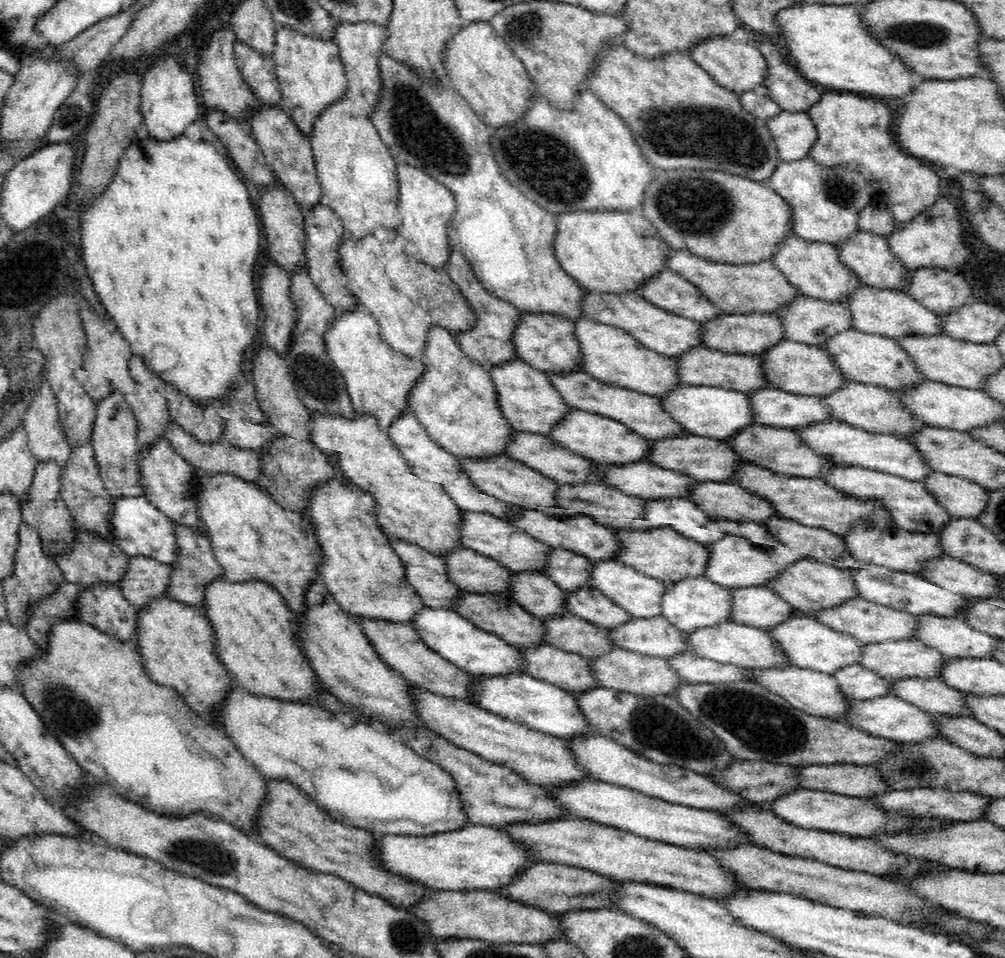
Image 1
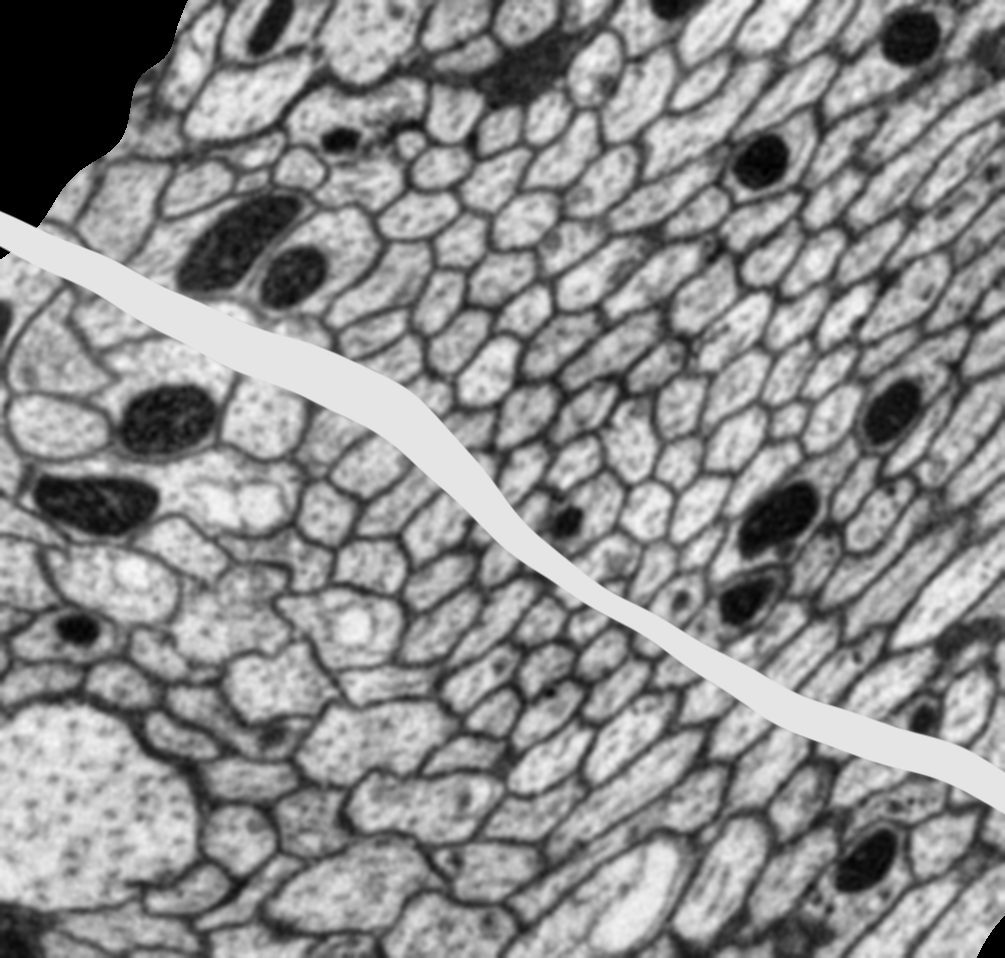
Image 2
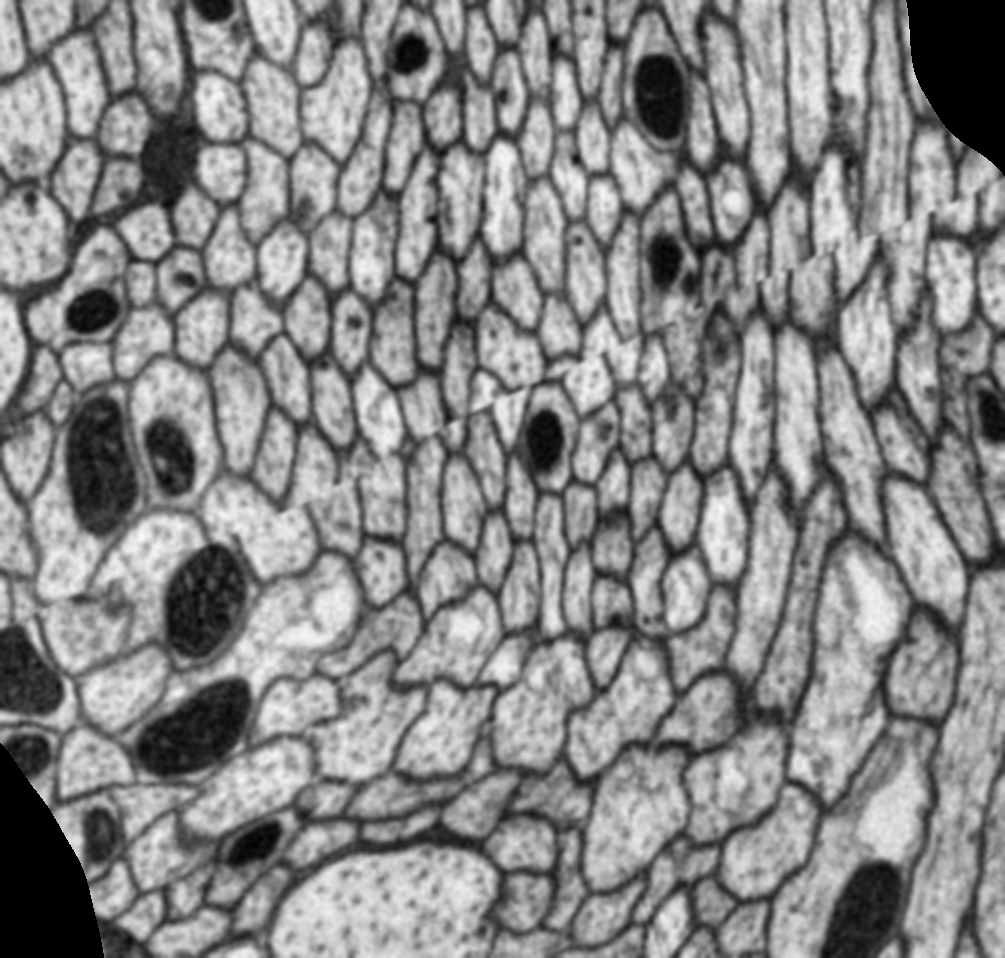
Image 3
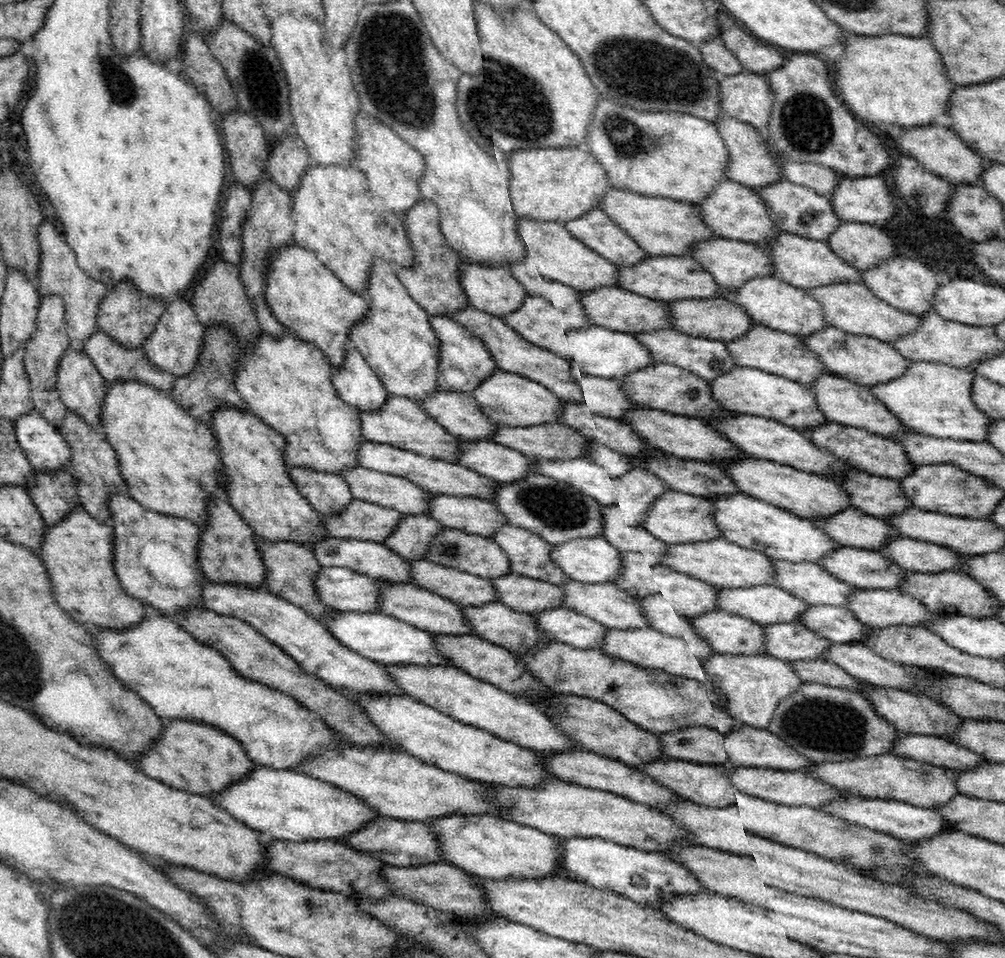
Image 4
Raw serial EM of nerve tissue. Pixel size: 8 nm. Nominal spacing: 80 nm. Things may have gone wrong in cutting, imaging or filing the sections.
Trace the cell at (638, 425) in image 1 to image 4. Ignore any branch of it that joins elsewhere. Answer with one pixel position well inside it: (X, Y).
(510, 352)

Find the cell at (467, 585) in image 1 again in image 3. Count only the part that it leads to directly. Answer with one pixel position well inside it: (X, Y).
(612, 604)

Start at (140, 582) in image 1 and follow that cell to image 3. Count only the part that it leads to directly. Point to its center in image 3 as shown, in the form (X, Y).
(712, 904)

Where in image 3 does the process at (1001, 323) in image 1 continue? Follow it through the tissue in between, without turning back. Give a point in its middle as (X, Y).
(220, 171)

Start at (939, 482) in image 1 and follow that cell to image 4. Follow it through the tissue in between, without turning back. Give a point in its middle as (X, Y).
(878, 455)

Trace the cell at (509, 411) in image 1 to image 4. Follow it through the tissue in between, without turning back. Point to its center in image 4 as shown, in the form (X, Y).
(464, 362)

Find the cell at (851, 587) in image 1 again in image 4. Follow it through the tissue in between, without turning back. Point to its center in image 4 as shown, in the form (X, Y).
(676, 518)

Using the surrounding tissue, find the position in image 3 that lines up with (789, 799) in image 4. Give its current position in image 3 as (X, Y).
(740, 114)

